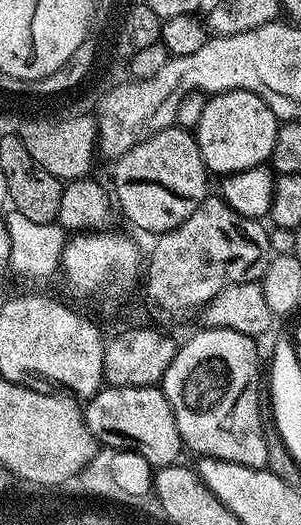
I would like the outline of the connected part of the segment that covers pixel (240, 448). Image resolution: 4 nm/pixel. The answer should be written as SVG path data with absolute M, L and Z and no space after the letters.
M204 327L202 331L197 333L196 336L189 337L184 344L182 341L178 345L173 362L169 362L169 370L165 370L161 381L165 398L173 410L173 418L177 418L177 430L181 434L183 443L190 451L192 448L193 451L199 452L198 455L200 457L215 456L218 460L228 460L246 468L266 469L266 440L263 437L260 415L258 414L258 396L261 393L261 387L259 387L259 352L255 349L256 341L237 330L229 330L228 328Z

